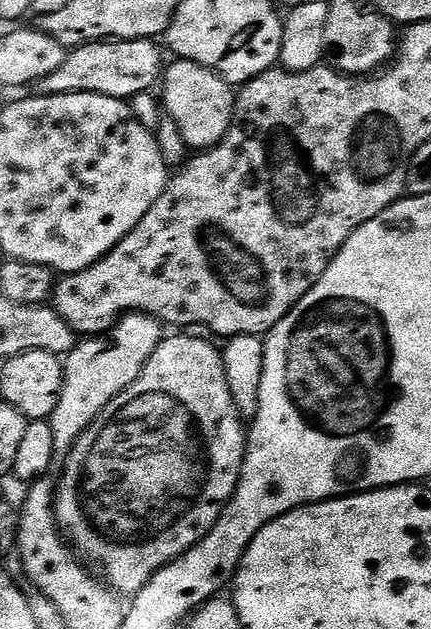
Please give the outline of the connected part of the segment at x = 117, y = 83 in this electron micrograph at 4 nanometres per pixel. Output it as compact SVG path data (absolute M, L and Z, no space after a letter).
M126 38L124 40L106 40L104 42L88 42L85 46L74 46L68 51L63 64L51 76L36 83L37 94L106 94L112 98L128 100L136 94L144 94L154 89L153 85L163 78L163 62L161 66L161 50L156 41L147 38Z

